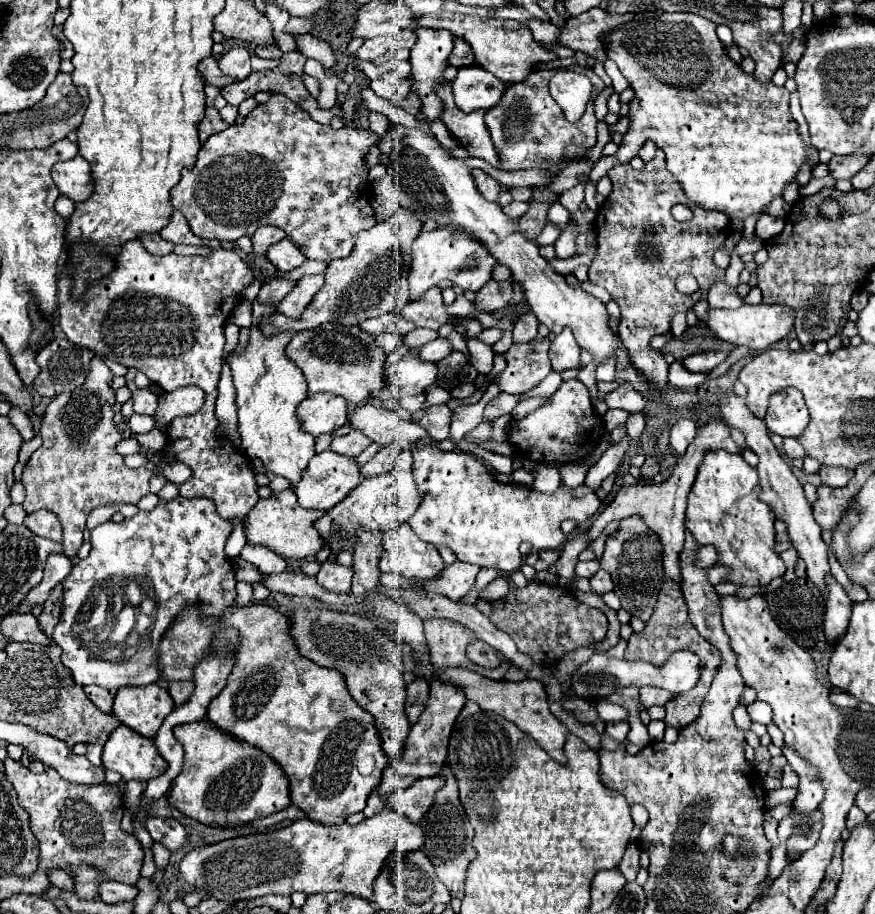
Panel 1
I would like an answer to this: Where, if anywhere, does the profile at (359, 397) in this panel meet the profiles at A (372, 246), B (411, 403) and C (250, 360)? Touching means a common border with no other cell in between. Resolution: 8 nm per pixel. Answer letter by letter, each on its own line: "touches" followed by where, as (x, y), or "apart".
A: touches (325, 323)
B: apart
C: touches (295, 364)

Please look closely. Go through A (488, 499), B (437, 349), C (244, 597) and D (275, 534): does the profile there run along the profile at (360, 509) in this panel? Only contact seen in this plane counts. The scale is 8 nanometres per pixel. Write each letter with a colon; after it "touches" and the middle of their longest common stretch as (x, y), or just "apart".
A: touches (416, 485)
B: apart
C: apart
D: touches (317, 530)

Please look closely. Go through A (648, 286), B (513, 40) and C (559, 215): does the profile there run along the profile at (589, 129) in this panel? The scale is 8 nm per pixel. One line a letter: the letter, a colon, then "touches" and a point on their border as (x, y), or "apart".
A: apart
B: touches (518, 81)
C: apart

